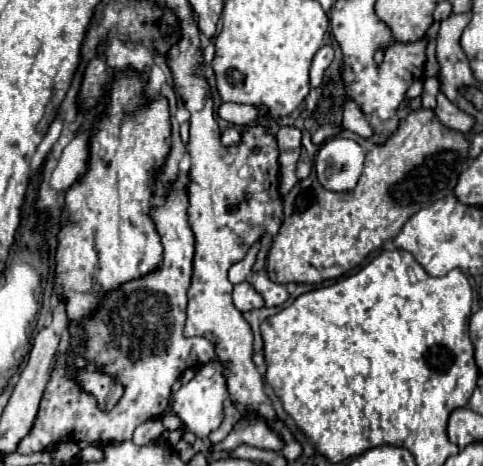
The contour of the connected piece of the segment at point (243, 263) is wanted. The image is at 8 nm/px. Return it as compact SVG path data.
M257 240L255 244L249 246L249 252L245 254L243 260L239 260L237 264L233 264L233 268L229 268L229 280L233 284L239 284L243 280L247 280L247 276L251 274L251 268L255 264L255 258L257 258L257 252L261 248L261 240Z

